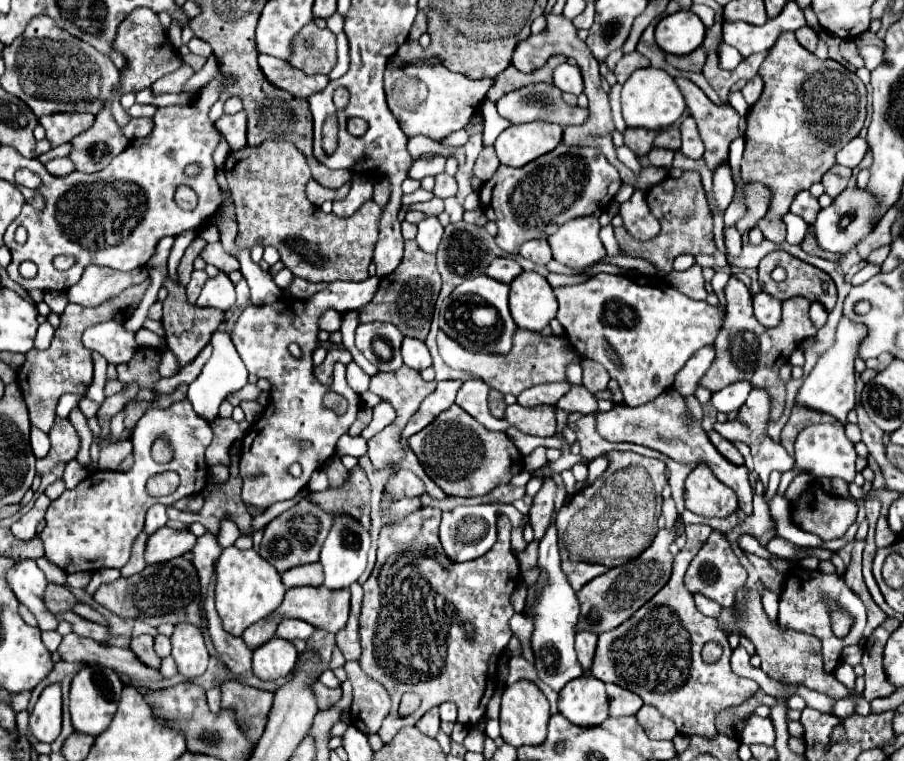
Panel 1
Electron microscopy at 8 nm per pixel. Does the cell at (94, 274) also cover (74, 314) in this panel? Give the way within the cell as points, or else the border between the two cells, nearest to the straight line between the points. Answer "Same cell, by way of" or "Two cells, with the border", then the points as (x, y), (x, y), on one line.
Two cells, with the border (68, 302), (88, 308), (98, 307), (105, 301), (118, 297), (125, 289), (138, 285), (149, 278)

